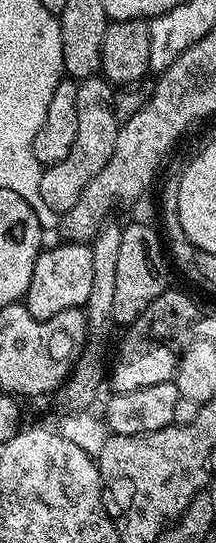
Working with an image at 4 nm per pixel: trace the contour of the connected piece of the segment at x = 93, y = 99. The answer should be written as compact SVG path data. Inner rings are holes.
M101 76L82 78L77 82L75 108L79 112L79 132L75 136L75 144L71 144L71 152L67 152L63 160L44 167L39 180L43 204L47 204L47 208L51 208L59 216L75 208L79 196L83 196L83 188L87 188L87 184L91 184L91 180L95 180L95 176L103 172L107 160L111 160L111 152L115 152L119 123L113 107L114 93L114 87Z

